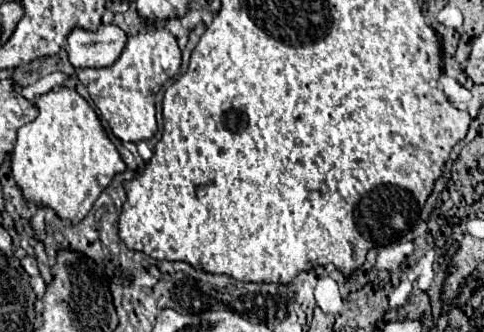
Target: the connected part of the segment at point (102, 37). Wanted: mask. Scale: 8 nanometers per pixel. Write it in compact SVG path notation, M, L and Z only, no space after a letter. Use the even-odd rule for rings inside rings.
M101 24L97 32L75 28L67 36L67 54L75 68L105 68L119 58L125 42L125 32L115 24Z

